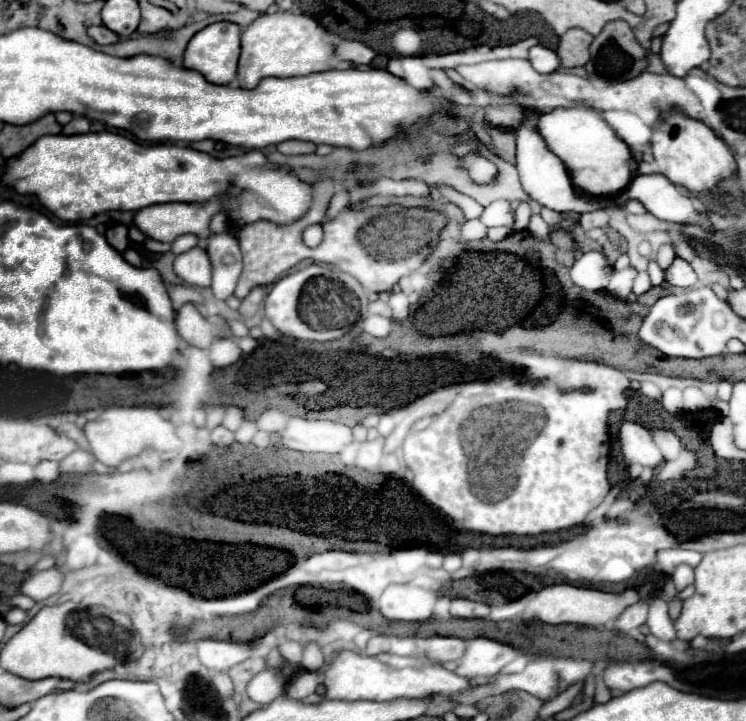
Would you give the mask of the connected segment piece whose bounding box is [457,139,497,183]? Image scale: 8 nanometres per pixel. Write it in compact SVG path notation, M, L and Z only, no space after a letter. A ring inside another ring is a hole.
M467 139L461 147L457 147L457 155L461 157L463 165L469 169L469 175L471 175L473 181L491 183L493 177L497 175L497 167L489 159L475 153L475 143L473 141Z

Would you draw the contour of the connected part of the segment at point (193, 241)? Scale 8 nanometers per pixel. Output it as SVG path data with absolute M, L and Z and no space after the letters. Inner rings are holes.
M179 235L173 243L171 243L171 251L175 253L175 255L179 255L179 253L185 253L187 249L193 249L195 245L197 245L197 237L195 235Z

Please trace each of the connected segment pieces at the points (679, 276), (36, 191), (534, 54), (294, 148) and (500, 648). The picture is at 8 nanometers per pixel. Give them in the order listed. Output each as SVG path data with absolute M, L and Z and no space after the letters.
M675 257L675 261L665 269L665 281L673 287L695 287L697 283L697 275L693 271L693 267L681 259L681 257Z
M101 131L101 133L83 133L83 135L43 135L25 151L15 157L7 159L5 173L1 183L13 187L21 195L35 195L39 203L57 215L63 221L85 221L95 217L103 211L137 211L157 203L205 203L213 197L227 195L225 207L227 217L239 223L253 223L259 219L269 219L279 225L287 225L297 221L305 215L307 207L311 205L311 185L298 179L288 169L281 166L272 166L267 163L261 151L249 151L245 155L229 157L229 159L215 159L207 153L177 147L169 143L161 145L139 145L129 137L119 133Z
M543 45L531 47L531 51L529 51L529 61L531 61L531 65L533 65L535 71L545 73L545 75L557 71L559 65L561 65L557 53L551 51L551 49L547 49L547 47L543 47Z
M283 141L277 145L277 149L285 155L299 155L299 153L315 153L317 145L309 141Z
M477 637L469 641L455 673L467 679L479 679L479 677L489 679L497 675L497 671L501 671L501 667L513 661L519 653L521 651L513 649L511 645L485 639L485 637Z

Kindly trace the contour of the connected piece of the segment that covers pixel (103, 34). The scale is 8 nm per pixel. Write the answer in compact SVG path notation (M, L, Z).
M99 25L99 27L89 27L87 29L87 35L95 41L95 43L99 43L99 45L109 45L109 43L117 43L117 35L111 31L111 29L107 29L105 25Z

